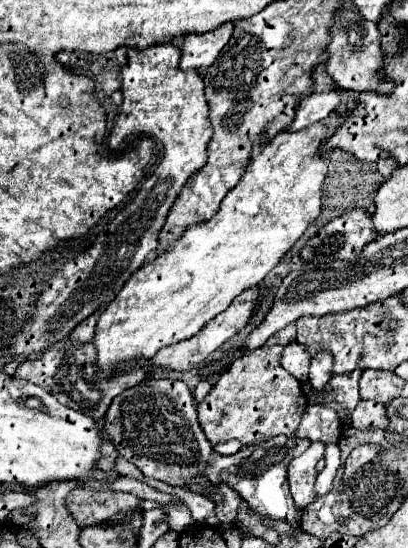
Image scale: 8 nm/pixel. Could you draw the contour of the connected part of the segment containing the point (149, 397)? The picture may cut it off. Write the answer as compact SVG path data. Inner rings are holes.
M147 378L113 398L105 414L105 432L117 446L119 454L135 464L145 478L155 478L171 486L187 486L189 480L203 476L213 486L227 484L261 516L289 522L299 530L301 510L293 504L289 494L287 464L295 456L303 454L311 442L297 436L273 436L267 442L245 446L233 456L223 456L211 448L209 440L201 432L195 406L197 404L183 380Z

